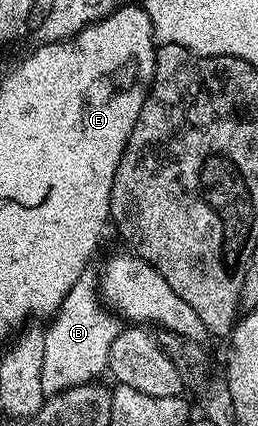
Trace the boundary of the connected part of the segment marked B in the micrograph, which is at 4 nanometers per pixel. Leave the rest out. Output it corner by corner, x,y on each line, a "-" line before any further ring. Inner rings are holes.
90,266
79,274
79,282
71,286
71,294
67,294
61,309
52,317
50,324
53,325
45,332
43,366
48,383
57,394
96,381
100,377
97,375
109,367
111,342
117,336
119,324
103,307
99,295
99,272
95,268

